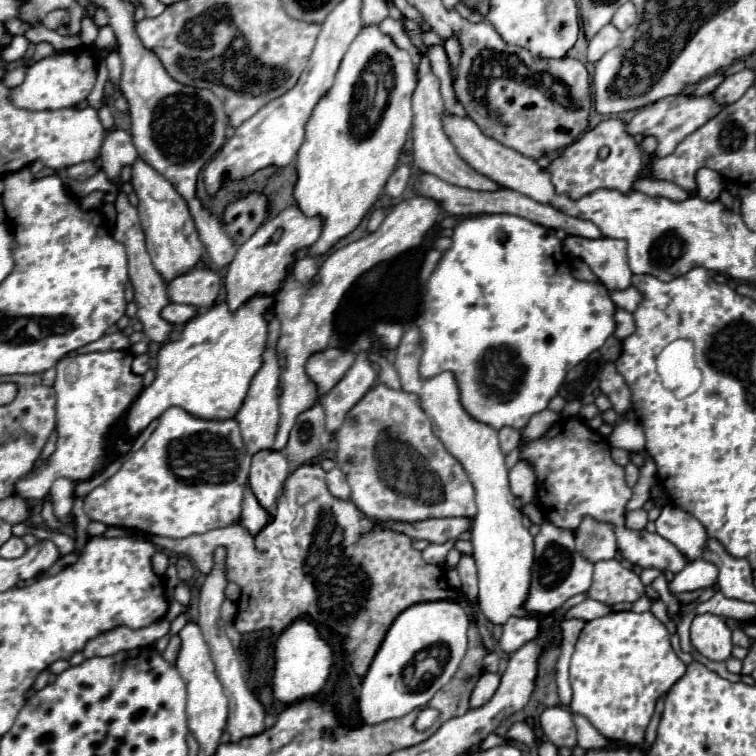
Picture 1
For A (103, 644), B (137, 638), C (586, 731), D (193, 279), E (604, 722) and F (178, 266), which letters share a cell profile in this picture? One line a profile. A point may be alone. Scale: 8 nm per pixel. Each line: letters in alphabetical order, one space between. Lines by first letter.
A B
C
D
E
F

